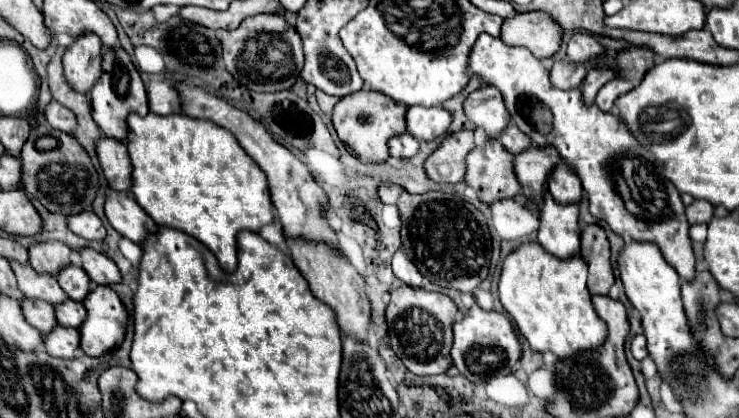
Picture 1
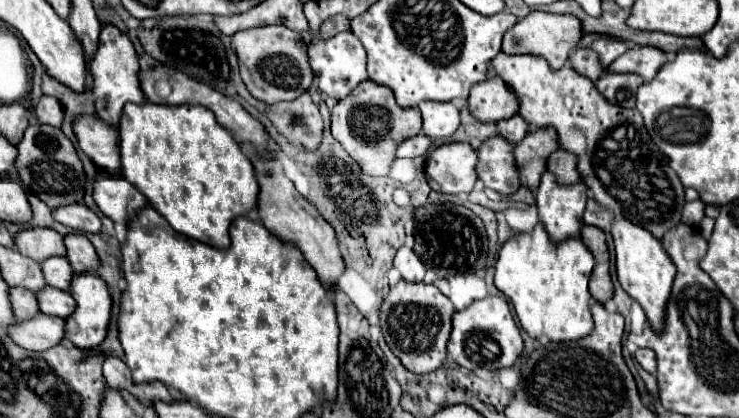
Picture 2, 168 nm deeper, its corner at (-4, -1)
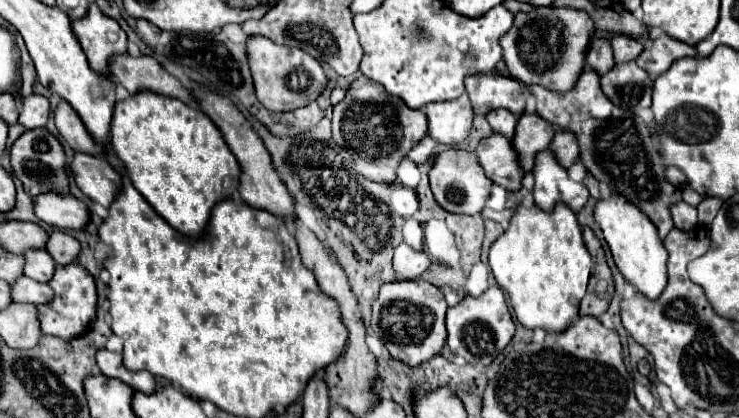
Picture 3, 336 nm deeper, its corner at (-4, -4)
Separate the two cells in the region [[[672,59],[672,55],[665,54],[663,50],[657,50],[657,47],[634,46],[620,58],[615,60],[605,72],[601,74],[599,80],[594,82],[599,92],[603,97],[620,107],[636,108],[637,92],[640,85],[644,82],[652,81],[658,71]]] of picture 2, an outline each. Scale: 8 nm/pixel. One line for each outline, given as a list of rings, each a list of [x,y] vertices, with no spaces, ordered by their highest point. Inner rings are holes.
[[[634,46],[611,63],[605,72],[635,73],[641,75],[644,82],[648,82],[655,78],[661,67],[670,59],[672,55],[657,50],[657,47]]]
[[[604,72],[594,82],[607,101],[626,108],[636,108],[637,92],[643,83],[641,75],[614,72]]]

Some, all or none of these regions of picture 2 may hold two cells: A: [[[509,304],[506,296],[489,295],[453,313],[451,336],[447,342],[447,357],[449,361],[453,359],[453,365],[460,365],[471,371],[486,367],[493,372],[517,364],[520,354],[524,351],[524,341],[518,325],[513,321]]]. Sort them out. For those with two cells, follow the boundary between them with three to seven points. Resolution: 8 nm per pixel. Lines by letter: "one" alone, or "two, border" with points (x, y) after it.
A: one

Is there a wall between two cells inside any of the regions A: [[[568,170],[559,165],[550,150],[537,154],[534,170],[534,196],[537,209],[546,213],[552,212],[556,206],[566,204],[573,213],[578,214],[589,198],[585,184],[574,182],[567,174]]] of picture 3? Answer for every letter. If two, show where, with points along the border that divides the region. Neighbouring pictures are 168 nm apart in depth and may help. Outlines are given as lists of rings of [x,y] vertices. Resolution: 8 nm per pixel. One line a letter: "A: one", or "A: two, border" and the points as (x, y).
A: one

